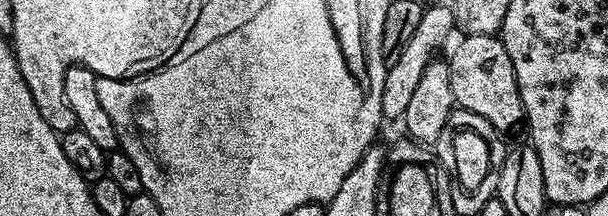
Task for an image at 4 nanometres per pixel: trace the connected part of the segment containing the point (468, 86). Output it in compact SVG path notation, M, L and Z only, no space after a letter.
M465 34L462 42L447 58L451 72L451 92L454 103L475 116L483 116L491 128L499 132L513 130L525 122L523 100L519 96L519 84L511 56L497 34Z

